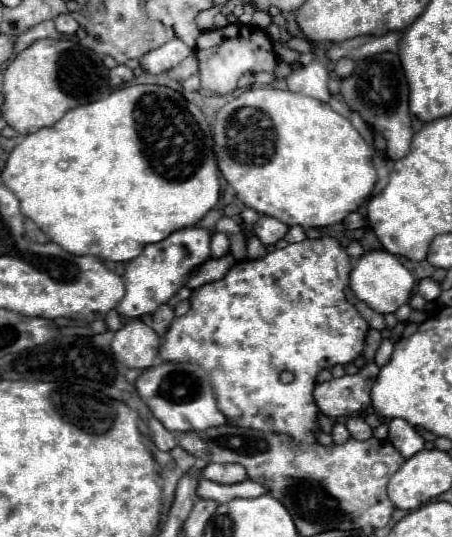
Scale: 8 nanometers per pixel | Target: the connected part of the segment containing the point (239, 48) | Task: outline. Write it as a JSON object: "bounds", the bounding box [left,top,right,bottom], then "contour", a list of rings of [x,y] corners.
{"bounds":[197,24,277,94],"contour":[[[229,24],[219,30],[201,32],[201,36],[197,38],[197,60],[199,60],[201,86],[217,94],[235,92],[237,82],[245,72],[273,72],[277,64],[269,36],[257,26],[241,26],[241,24]]]}

